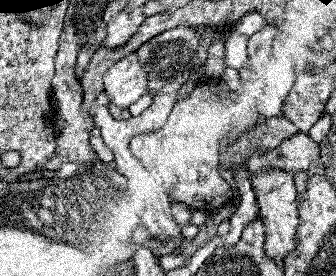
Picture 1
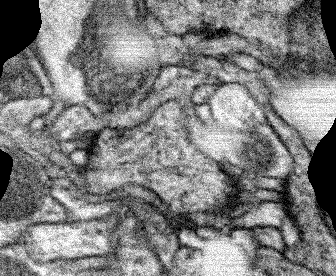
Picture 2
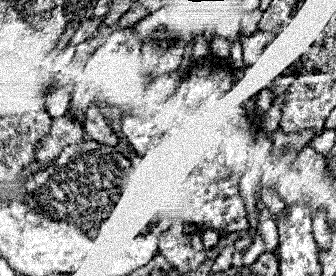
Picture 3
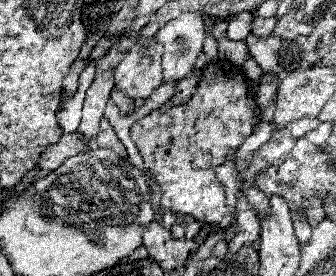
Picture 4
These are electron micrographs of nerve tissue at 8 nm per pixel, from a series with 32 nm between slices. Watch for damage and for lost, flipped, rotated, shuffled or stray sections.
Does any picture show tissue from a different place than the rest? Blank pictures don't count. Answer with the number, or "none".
none

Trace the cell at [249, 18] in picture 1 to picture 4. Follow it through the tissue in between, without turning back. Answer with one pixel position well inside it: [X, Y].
[268, 9]

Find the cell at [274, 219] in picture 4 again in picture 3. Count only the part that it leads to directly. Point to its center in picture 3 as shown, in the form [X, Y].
[300, 272]

